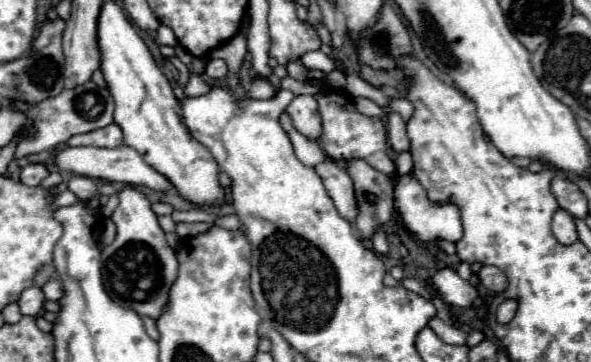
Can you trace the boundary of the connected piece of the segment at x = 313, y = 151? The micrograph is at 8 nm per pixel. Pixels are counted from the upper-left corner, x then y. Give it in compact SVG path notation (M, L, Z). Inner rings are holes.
M282 113L280 123L282 123L284 131L288 133L288 137L290 137L292 145L294 145L296 157L298 157L304 165L316 167L318 163L322 163L322 161L326 159L324 153L322 153L322 149L318 147L316 141L310 141L310 139L306 139L306 137L302 137L302 135L294 129L294 125L292 125L292 121L290 121L290 117L288 117L288 113Z

